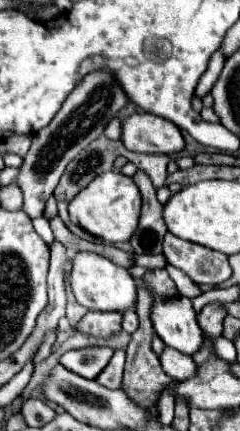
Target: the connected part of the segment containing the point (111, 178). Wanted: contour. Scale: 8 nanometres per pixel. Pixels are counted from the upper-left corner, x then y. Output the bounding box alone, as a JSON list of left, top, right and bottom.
[69,172,141,242]

